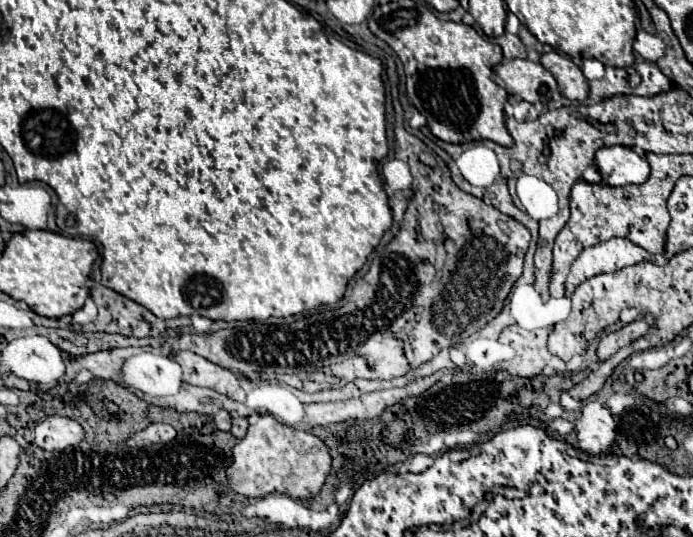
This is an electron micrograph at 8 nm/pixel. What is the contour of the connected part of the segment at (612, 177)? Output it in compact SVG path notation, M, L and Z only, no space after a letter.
M605 146L595 154L597 168L603 176L603 184L623 186L623 184L643 184L649 174L649 162L639 156L631 146Z

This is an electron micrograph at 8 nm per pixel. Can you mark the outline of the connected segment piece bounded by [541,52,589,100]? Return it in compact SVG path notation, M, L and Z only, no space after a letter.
M547 52L541 56L541 64L555 76L563 96L567 96L569 100L585 100L589 96L587 78L569 56L559 52Z

